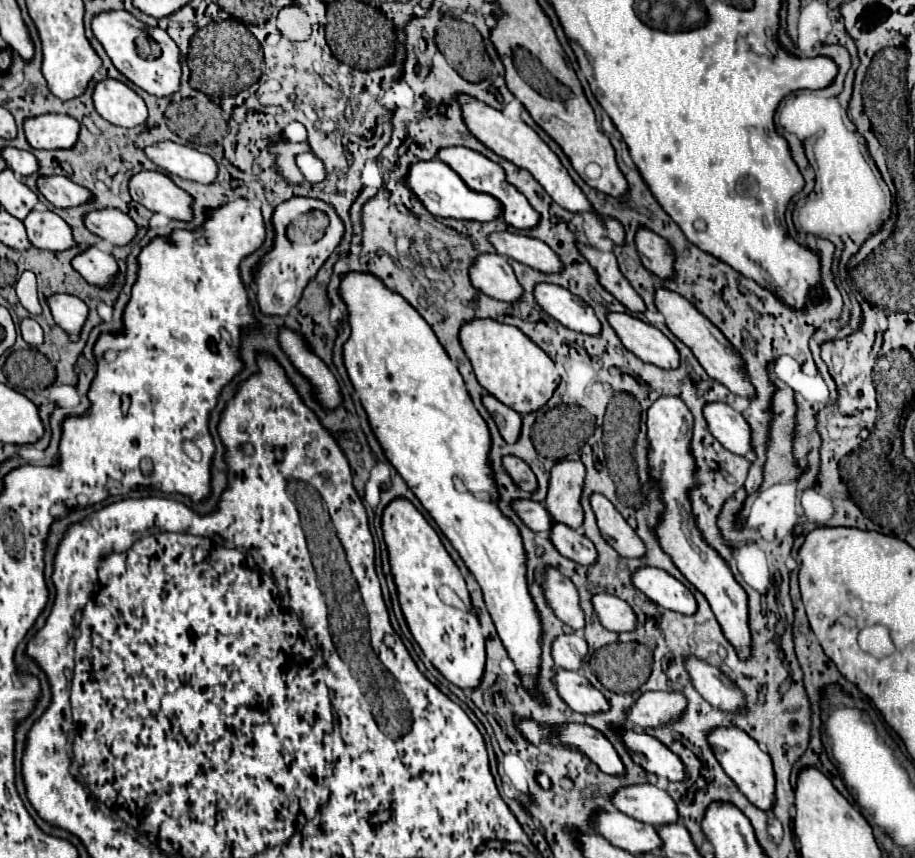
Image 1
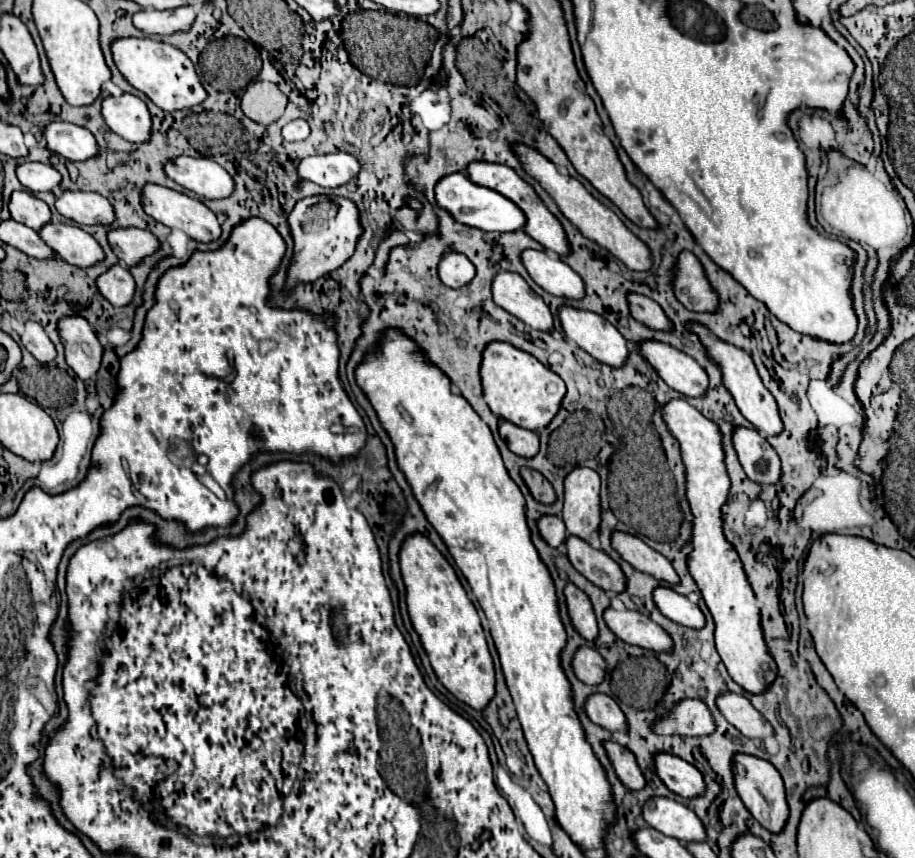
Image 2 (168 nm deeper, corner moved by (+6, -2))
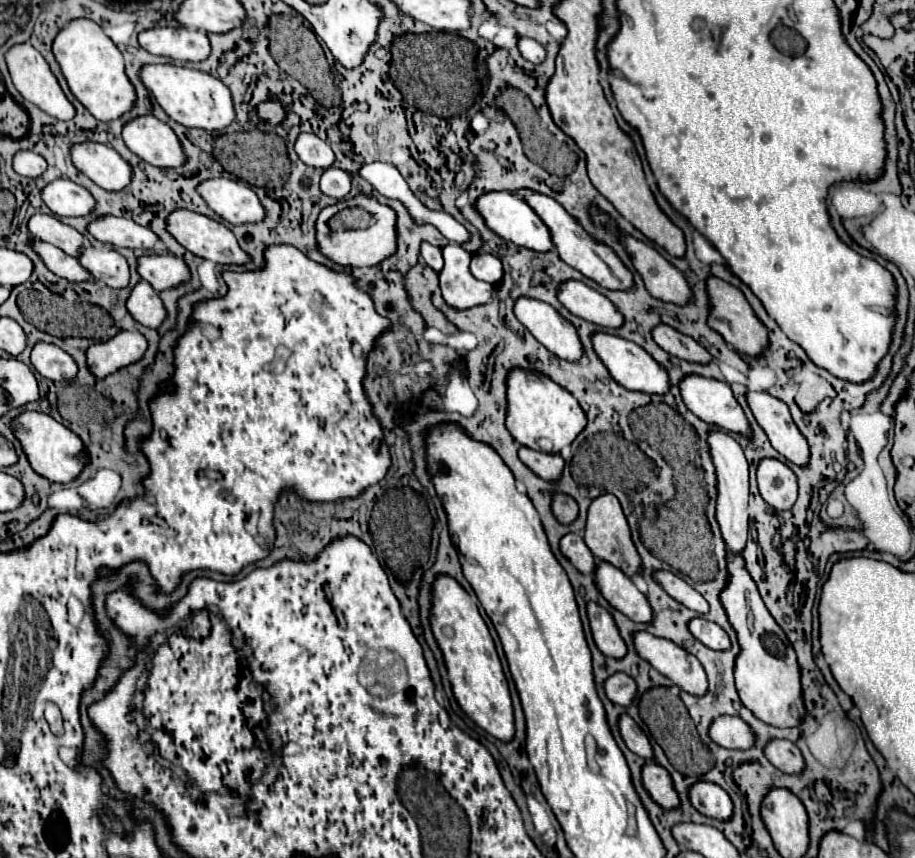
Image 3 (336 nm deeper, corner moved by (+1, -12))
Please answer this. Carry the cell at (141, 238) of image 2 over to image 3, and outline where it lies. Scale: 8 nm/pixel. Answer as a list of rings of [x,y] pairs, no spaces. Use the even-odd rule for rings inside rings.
[[[167,253],[167,255],[141,255],[137,257],[137,273],[145,279],[155,291],[175,287],[183,281],[189,281],[189,269],[185,261]]]

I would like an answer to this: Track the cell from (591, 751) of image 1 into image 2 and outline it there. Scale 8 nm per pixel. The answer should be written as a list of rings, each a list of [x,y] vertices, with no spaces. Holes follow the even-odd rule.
[[[606,741],[604,747],[608,751],[608,757],[610,757],[620,781],[628,789],[636,789],[636,791],[644,789],[646,779],[642,775],[642,769],[636,763],[636,755],[630,749],[626,749],[626,747],[622,747],[622,745],[614,743],[614,741]]]

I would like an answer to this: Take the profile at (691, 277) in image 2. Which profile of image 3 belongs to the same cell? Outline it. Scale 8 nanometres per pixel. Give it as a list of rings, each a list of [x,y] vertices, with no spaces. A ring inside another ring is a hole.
[[[709,275],[709,281],[705,285],[707,285],[707,293],[709,293],[709,315],[707,315],[709,327],[713,331],[721,333],[723,339],[731,347],[739,349],[741,353],[745,353],[745,355],[759,355],[767,347],[767,329],[755,317],[753,309],[749,307],[747,299],[743,297],[743,293],[737,287],[729,285],[729,283],[713,277],[713,275]]]

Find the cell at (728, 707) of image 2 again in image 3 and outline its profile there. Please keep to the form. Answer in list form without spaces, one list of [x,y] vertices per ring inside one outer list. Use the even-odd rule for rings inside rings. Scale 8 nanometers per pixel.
[[[771,739],[765,745],[763,753],[783,773],[801,773],[805,767],[801,751],[795,747],[795,743],[787,739]]]

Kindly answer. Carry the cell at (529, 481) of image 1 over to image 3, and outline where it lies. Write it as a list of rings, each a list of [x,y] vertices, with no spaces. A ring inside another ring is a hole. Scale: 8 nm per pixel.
[[[553,493],[551,509],[553,509],[555,519],[563,525],[569,525],[577,517],[577,503],[565,493]]]

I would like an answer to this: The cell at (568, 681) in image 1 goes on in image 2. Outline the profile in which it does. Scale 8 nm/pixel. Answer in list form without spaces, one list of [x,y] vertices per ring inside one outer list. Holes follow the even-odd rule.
[[[602,693],[590,695],[588,701],[586,701],[586,713],[596,725],[600,725],[600,727],[604,727],[608,731],[628,733],[626,715],[618,707],[618,703],[608,695],[602,695]]]

